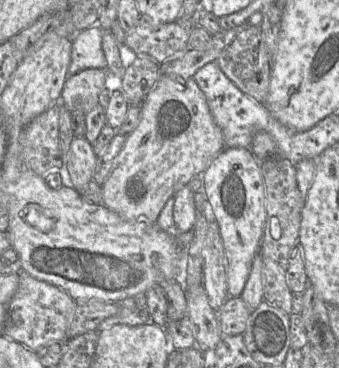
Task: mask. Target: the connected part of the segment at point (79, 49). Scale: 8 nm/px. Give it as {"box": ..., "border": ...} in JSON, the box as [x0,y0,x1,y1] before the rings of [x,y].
{"box":[68,24,106,76],"border":[[[96,24],[79,32],[72,40],[71,62],[68,76],[84,69],[106,69],[102,49],[103,30]]]}

